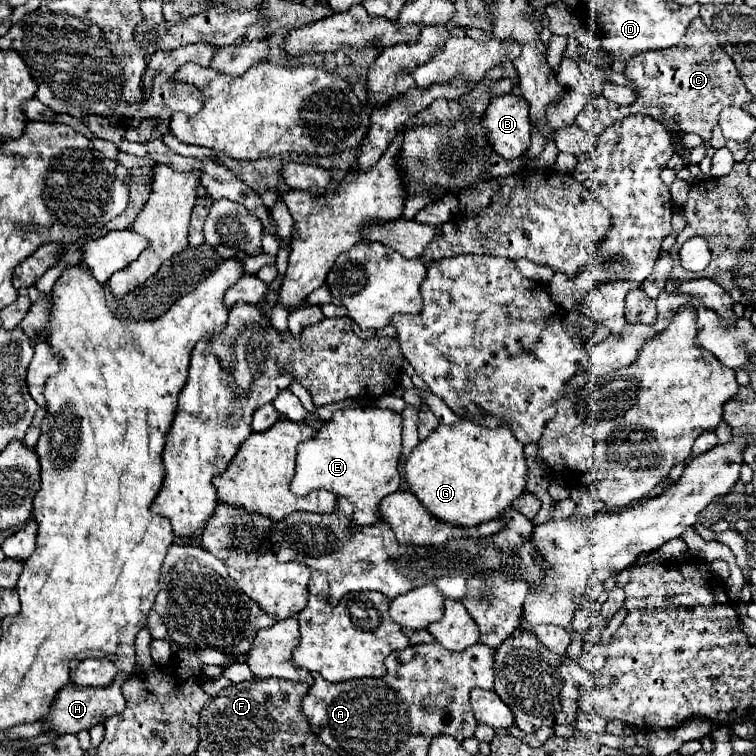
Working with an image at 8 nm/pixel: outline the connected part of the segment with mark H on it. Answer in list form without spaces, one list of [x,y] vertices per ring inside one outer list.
[[[117,674],[113,684],[107,686],[107,688],[79,688],[79,686],[73,686],[73,684],[63,686],[57,692],[47,716],[41,720],[43,730],[47,734],[77,734],[81,730],[89,730],[95,724],[103,724],[103,720],[107,720],[107,716],[123,712],[125,700],[123,700],[123,694],[121,694],[121,686],[123,686],[125,680],[127,680],[125,674]]]

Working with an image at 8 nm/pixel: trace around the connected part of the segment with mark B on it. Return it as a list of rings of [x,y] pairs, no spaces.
[[[505,94],[491,100],[483,114],[485,136],[505,160],[523,156],[531,144],[529,104],[521,94]]]

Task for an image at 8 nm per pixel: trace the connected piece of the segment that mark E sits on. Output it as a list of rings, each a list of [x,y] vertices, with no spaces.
[[[381,408],[339,410],[327,420],[313,440],[299,444],[295,494],[307,496],[313,490],[329,490],[345,496],[353,504],[353,522],[371,526],[377,518],[379,500],[399,490],[401,454],[401,416]]]

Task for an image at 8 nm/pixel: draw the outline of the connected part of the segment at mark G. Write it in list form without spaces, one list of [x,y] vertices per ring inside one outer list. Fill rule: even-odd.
[[[465,416],[453,426],[439,424],[427,440],[417,444],[413,454],[403,464],[403,480],[409,484],[409,490],[419,498],[419,502],[423,502],[433,518],[453,526],[479,526],[499,518],[511,506],[511,502],[523,494],[527,476],[529,470],[523,456],[523,444],[513,438],[507,426],[491,430],[473,424]]]

